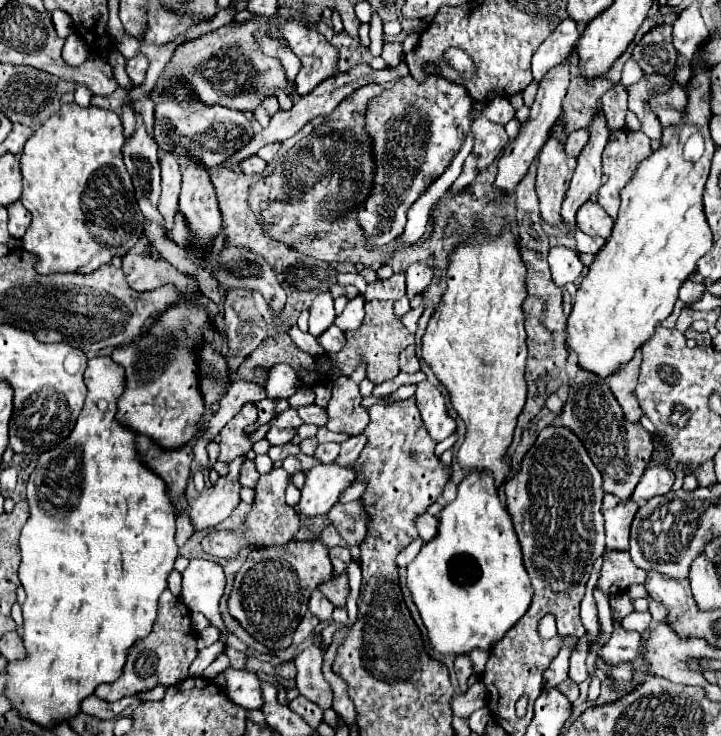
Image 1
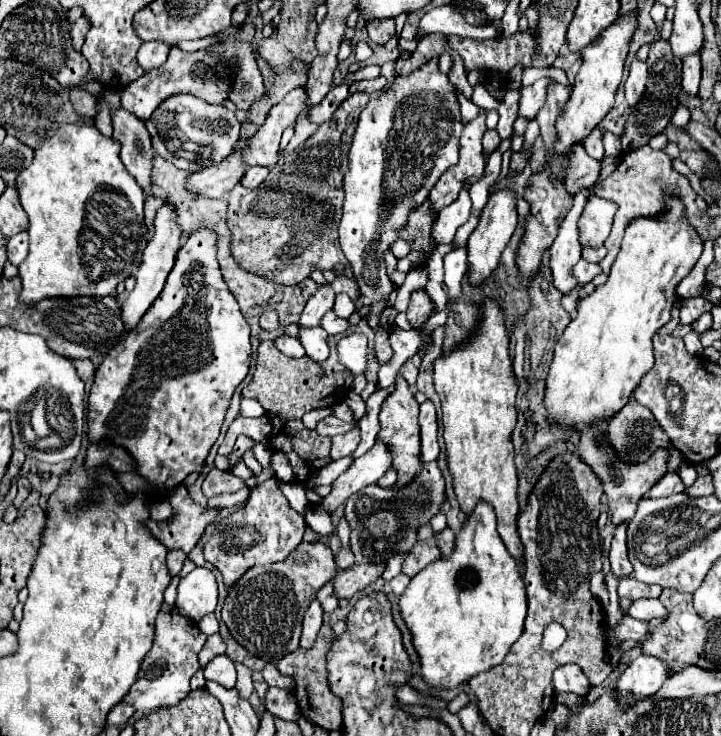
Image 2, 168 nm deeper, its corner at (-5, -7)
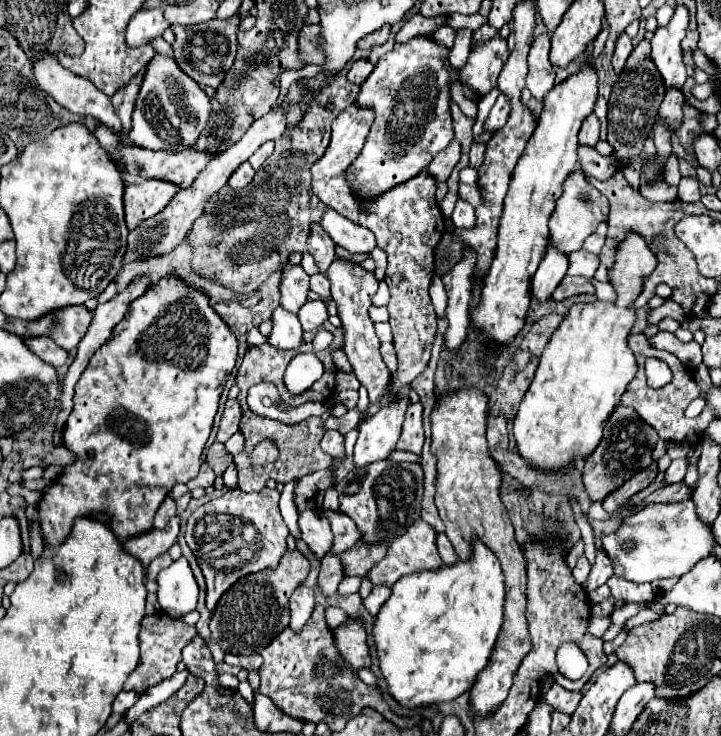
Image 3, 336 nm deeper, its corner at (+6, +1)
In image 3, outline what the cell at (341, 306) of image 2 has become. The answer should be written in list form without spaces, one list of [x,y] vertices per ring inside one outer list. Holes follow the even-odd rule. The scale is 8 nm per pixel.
[[[314,274],[310,278],[310,290],[320,294],[322,298],[330,298],[330,282],[328,282],[328,278],[324,274]]]

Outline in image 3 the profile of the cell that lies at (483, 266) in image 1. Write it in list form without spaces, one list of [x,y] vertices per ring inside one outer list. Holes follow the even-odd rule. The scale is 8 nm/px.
[[[458,390],[444,398],[430,416],[432,420],[432,452],[438,458],[436,480],[436,506],[446,526],[446,536],[454,546],[460,560],[472,558],[472,542],[478,538],[500,560],[506,582],[506,616],[496,640],[490,664],[480,672],[476,686],[470,690],[470,718],[484,718],[494,714],[506,700],[514,674],[532,650],[528,624],[526,624],[526,560],[522,548],[514,538],[514,528],[504,504],[500,502],[500,468],[488,454],[486,424],[488,424],[488,400],[480,390]]]

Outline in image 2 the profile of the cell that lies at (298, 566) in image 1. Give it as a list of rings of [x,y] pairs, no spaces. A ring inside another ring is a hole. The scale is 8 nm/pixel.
[[[301,542],[287,560],[249,568],[231,588],[223,604],[223,622],[235,640],[265,662],[277,662],[299,648],[301,622],[315,594],[337,574],[331,548],[323,542]]]

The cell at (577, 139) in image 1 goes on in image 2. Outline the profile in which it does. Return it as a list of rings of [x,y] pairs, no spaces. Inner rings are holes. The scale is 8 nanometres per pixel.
[[[595,128],[587,138],[585,138],[585,142],[583,142],[583,146],[585,146],[585,150],[587,150],[587,154],[591,156],[591,158],[595,158],[595,160],[601,160],[603,158],[603,142],[601,142],[601,130],[599,128]]]

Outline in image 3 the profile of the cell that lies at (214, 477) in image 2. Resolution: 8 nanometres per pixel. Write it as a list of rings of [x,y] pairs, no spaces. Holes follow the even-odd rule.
[[[204,462],[204,466],[200,468],[200,474],[198,474],[192,482],[188,482],[187,487],[189,490],[194,490],[195,488],[208,488],[208,486],[212,486],[214,478],[216,478],[216,474],[214,474],[212,468]]]

